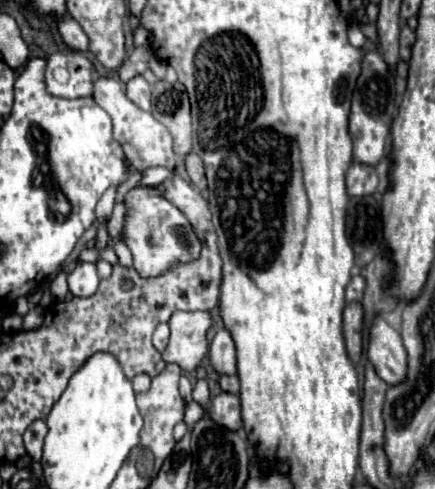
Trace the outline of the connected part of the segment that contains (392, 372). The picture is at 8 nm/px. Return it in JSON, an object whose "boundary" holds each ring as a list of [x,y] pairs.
{"boundary":[[[376,317],[372,323],[368,359],[378,377],[390,387],[400,385],[408,373],[408,353],[404,349],[402,337],[382,317]]]}

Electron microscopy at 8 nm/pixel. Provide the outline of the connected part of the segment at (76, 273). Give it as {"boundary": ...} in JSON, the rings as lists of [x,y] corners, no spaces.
{"boundary":[[[82,263],[68,275],[68,285],[70,293],[76,297],[90,297],[98,289],[98,273],[96,273],[96,263]]]}

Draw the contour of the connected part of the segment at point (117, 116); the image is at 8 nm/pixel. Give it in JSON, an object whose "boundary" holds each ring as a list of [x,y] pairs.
{"boundary":[[[100,77],[94,83],[94,101],[112,117],[114,123],[114,139],[122,145],[126,159],[136,169],[148,169],[148,167],[174,167],[174,151],[172,151],[172,137],[168,129],[160,121],[156,121],[148,111],[142,111],[138,105],[134,105],[126,93],[120,81],[112,77]]]}

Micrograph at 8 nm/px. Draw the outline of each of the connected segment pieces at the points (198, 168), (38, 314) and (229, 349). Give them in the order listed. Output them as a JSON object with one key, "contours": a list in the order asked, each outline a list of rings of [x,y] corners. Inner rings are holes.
{"contours":[[[[188,153],[186,155],[186,169],[188,169],[188,175],[190,175],[194,187],[198,191],[204,191],[206,189],[206,175],[204,175],[202,159],[196,153]]],[[[32,307],[24,317],[22,317],[22,329],[38,329],[42,325],[42,307]]],[[[220,329],[210,343],[210,363],[220,375],[236,375],[236,347],[226,329]]]]}

